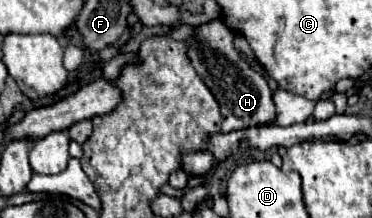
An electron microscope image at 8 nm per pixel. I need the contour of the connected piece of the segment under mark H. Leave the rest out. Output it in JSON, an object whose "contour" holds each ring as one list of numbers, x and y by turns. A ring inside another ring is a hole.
{"contour":[[211,19,193,27,193,37,187,39,187,55,207,89,211,89,223,115,221,131,229,133,241,127,253,127,263,123,275,123,275,103,265,77,255,71,233,45,233,31,221,21]]}

